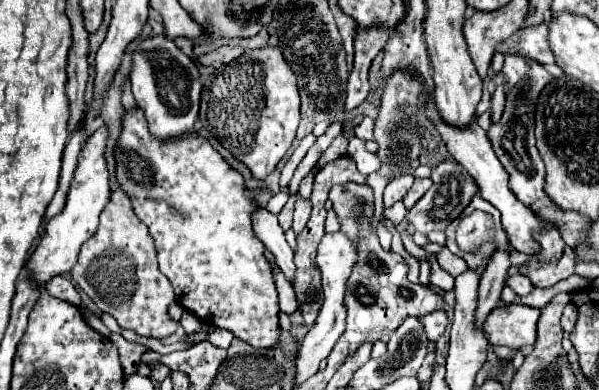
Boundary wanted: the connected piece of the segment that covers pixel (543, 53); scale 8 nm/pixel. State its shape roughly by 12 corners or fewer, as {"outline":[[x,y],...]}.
{"outline":[[545,23],[523,27],[497,51],[523,55],[541,65],[555,63]]}

